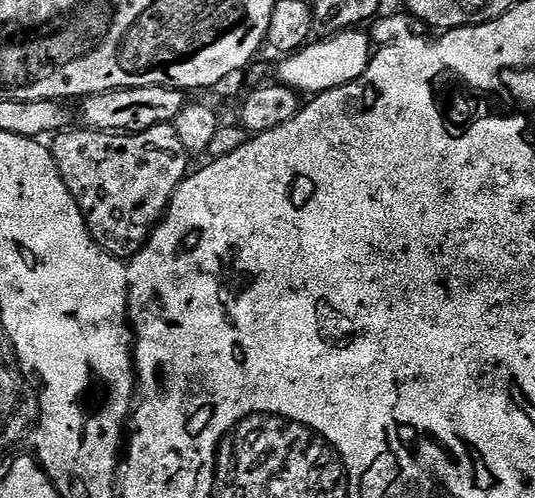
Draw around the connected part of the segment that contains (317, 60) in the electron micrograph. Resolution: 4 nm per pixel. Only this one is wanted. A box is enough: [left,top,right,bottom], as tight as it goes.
[277,28,371,96]

